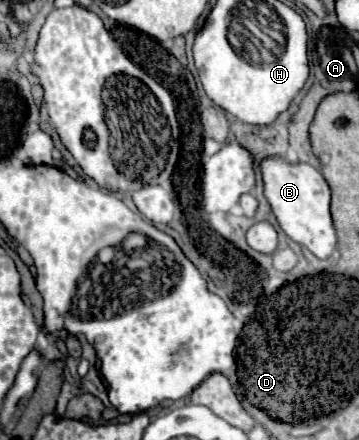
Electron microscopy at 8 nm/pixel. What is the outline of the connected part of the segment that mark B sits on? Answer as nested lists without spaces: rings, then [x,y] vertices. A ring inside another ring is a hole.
[[[271,155],[265,157],[261,163],[261,175],[263,175],[263,193],[269,201],[281,229],[299,245],[307,247],[313,255],[319,259],[327,259],[331,251],[337,245],[331,213],[329,213],[329,185],[325,177],[309,163],[287,163],[285,159]]]

